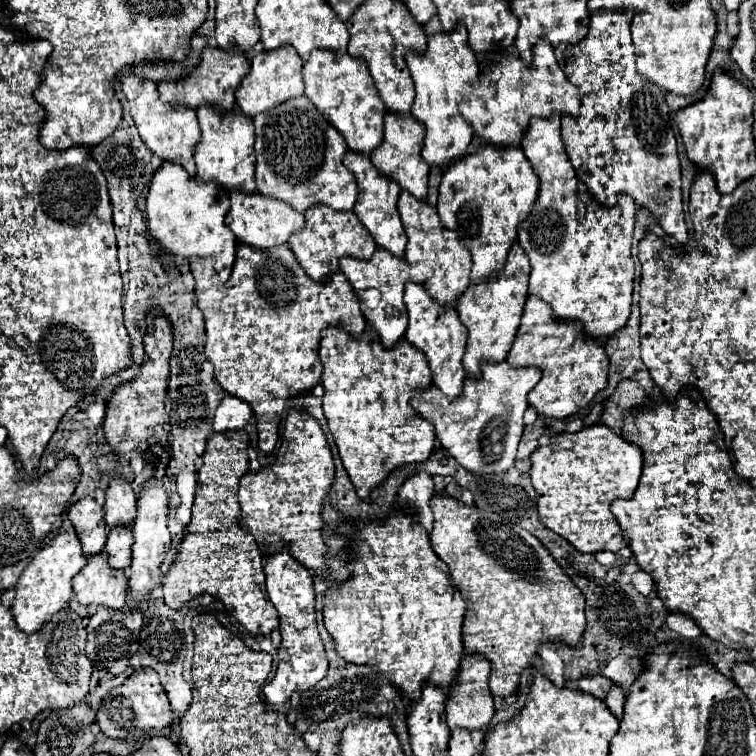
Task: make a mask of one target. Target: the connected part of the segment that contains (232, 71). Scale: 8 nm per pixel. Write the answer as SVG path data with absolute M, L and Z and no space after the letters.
M204 48L200 54L200 64L190 70L184 78L170 80L164 78L158 82L160 98L168 104L188 104L190 108L198 108L202 102L214 104L220 110L234 108L234 90L240 86L242 78L250 72L250 62L242 50L220 50L220 48Z

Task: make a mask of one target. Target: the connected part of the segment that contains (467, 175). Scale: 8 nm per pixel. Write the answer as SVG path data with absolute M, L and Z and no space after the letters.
M480 146L476 152L456 160L440 182L440 196L438 196L438 214L442 224L448 230L458 232L458 240L472 252L472 280L488 278L492 272L498 272L500 266L506 262L506 254L516 242L518 236L518 224L528 218L534 200L538 194L538 178L532 170L532 164L528 162L526 154L522 152L522 146Z

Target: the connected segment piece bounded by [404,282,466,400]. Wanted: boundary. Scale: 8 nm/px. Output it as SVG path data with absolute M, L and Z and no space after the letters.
M408 282L406 292L404 292L404 302L408 308L408 330L404 338L420 348L432 368L434 374L434 384L446 394L446 398L458 398L462 394L462 384L464 384L464 366L462 366L462 356L466 348L466 326L460 322L460 316L456 314L454 306L440 306L426 290L422 284Z

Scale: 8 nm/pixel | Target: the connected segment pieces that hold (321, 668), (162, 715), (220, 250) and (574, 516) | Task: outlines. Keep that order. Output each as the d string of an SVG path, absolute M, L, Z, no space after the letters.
M280 550L264 564L266 590L270 602L276 606L280 616L280 634L282 644L278 648L278 668L274 678L264 686L264 696L270 706L278 706L290 700L290 696L302 694L316 686L328 672L328 658L324 652L322 638L316 628L314 612L314 586L310 572L296 562L288 550Z
M140 668L134 670L134 674L122 686L118 686L112 696L104 698L96 720L106 736L126 742L138 742L152 734L160 734L166 726L172 724L174 714L158 674L152 668Z
M164 162L152 178L148 200L146 200L146 216L148 216L148 228L152 236L170 252L176 256L186 256L192 270L194 266L200 266L204 274L200 274L202 288L218 292L230 278L234 256L236 256L236 236L232 230L228 230L224 218L230 208L228 194L220 190L220 186L212 186L212 182L196 182L196 178L188 176L180 166L172 162Z
M602 424L562 436L572 440L570 448L560 446L560 436L552 436L548 446L540 446L532 454L530 478L542 524L566 538L580 552L622 550L628 546L628 540L610 514L610 502L634 494L642 474L642 452Z

